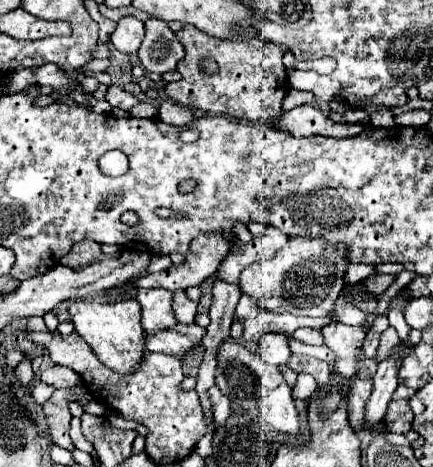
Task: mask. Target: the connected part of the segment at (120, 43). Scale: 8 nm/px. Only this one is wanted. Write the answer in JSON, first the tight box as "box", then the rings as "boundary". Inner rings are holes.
{"box":[111,16,145,54],"boundary":[[[127,16],[117,22],[115,32],[111,34],[111,42],[113,42],[115,50],[119,50],[123,54],[135,54],[143,42],[143,36],[145,36],[143,22]]]}

